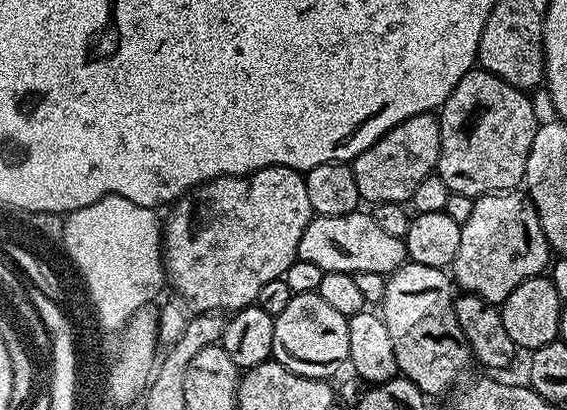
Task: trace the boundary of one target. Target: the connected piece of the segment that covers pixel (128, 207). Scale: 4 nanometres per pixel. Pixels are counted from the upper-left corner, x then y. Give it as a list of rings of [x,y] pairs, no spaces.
[[[109,194],[79,213],[79,254],[76,264],[83,268],[107,326],[128,325],[134,313],[150,305],[167,280],[162,261],[162,227],[152,207]]]

